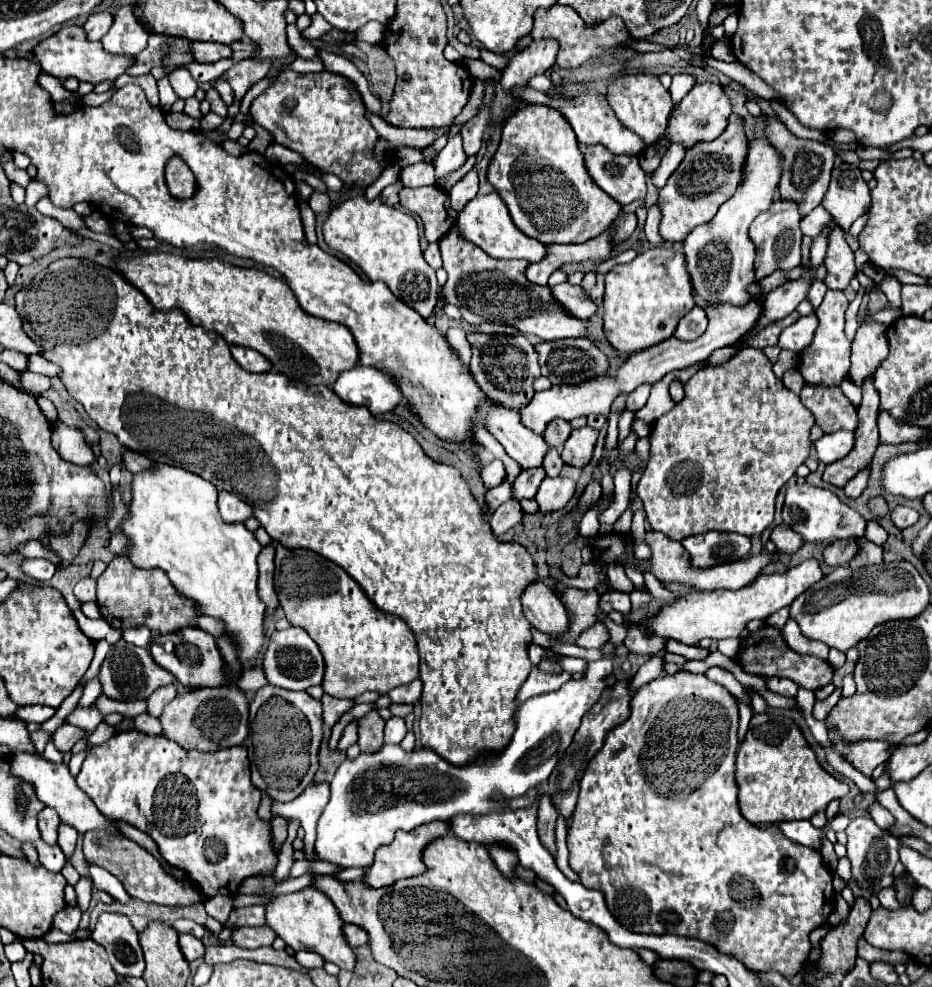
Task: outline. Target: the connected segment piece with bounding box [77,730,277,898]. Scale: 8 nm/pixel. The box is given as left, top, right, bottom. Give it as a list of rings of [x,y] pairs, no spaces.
[[[139,730],[119,732],[105,744],[89,750],[77,776],[77,786],[91,796],[103,816],[123,820],[149,834],[165,862],[183,870],[207,898],[217,894],[235,896],[245,878],[273,870],[277,864],[277,856],[271,850],[271,824],[257,816],[261,792],[251,784],[245,746],[199,752],[185,750],[165,736],[149,736]]]

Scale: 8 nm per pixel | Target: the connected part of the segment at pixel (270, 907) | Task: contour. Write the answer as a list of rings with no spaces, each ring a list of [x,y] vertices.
[[[311,886],[291,894],[271,896],[271,900],[265,904],[265,922],[293,950],[311,950],[317,952],[325,962],[333,962],[343,970],[353,970],[355,954],[343,938],[343,920],[335,904],[317,888]]]

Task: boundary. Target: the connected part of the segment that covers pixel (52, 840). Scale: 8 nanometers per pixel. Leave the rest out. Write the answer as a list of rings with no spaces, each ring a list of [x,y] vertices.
[[[43,808],[39,812],[39,832],[47,844],[57,844],[57,828],[61,820],[53,808]]]

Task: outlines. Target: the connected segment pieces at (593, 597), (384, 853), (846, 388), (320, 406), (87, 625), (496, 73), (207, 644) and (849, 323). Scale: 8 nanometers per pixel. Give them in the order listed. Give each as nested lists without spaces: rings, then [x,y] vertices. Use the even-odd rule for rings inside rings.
[[[567,588],[563,592],[563,602],[567,606],[569,612],[569,620],[571,620],[571,630],[557,640],[563,642],[575,642],[579,632],[583,632],[583,628],[589,628],[597,622],[597,602],[599,602],[599,592],[585,592],[585,590],[577,590],[577,588]]]
[[[433,820],[431,824],[421,824],[419,828],[415,828],[415,830],[411,830],[411,832],[399,830],[399,832],[395,834],[395,838],[393,838],[391,844],[385,844],[383,848],[377,848],[377,852],[375,852],[375,862],[371,864],[371,868],[369,868],[367,874],[363,876],[363,884],[369,886],[369,888],[383,888],[383,886],[395,884],[395,882],[401,880],[401,878],[411,878],[411,876],[423,874],[423,872],[425,872],[425,870],[423,870],[425,864],[423,864],[423,860],[421,860],[421,854],[423,854],[425,846],[427,846],[431,840],[435,840],[435,838],[439,838],[439,836],[447,836],[447,834],[451,834],[447,822],[439,822],[439,820]]]
[[[845,378],[843,384],[841,384],[841,390],[843,390],[843,392],[849,396],[849,400],[855,402],[855,406],[859,408],[859,404],[861,404],[861,388],[855,386],[849,378]]]
[[[63,258],[53,262],[49,268],[41,270],[31,288],[25,294],[25,288],[17,292],[17,312],[23,318],[23,328],[25,332],[45,348],[43,356],[63,368],[61,380],[69,394],[79,400],[87,414],[107,432],[115,434],[119,444],[127,450],[133,450],[137,454],[143,454],[157,464],[167,464],[167,466],[177,466],[183,470],[189,470],[205,480],[209,480],[217,490],[225,490],[229,494],[239,496],[243,502],[247,502],[253,508],[253,516],[259,520],[259,524],[267,530],[267,534],[283,544],[285,548],[307,548],[313,550],[327,560],[343,566],[345,572],[353,576],[353,580],[363,588],[367,598],[383,612],[395,614],[407,622],[411,632],[417,638],[419,646],[419,656],[421,656],[421,682],[423,682],[423,694],[421,694],[421,744],[423,748],[431,748],[439,752],[449,764],[471,764],[475,756],[481,756],[483,752],[501,752],[509,742],[515,732],[515,696],[519,686],[527,680],[531,672],[531,662],[529,662],[529,646],[533,644],[531,636],[531,624],[527,622],[523,608],[521,608],[521,596],[529,584],[537,580],[537,568],[531,558],[531,554],[513,542],[499,542],[489,524],[483,520],[481,506],[475,502],[475,498],[469,492],[467,482],[461,478],[461,472],[453,466],[433,462],[421,446],[415,442],[415,438],[405,432],[401,426],[379,420],[371,416],[371,412],[363,406],[349,406],[339,396],[329,388],[329,386],[305,386],[299,384],[297,380],[291,380],[283,374],[275,372],[263,372],[263,374],[251,374],[235,360],[231,358],[229,344],[217,334],[217,332],[207,332],[201,326],[193,326],[187,316],[181,310],[171,310],[171,312],[159,312],[153,308],[153,304],[125,278],[115,272],[113,268],[107,266],[97,266],[89,260],[77,260],[77,258]],[[91,306],[91,316],[85,316],[87,308]],[[273,470],[277,476],[277,488],[273,490]]]
[[[77,608],[77,610],[73,610],[73,616],[75,616],[75,620],[79,622],[81,632],[83,632],[85,636],[89,636],[93,642],[97,642],[97,640],[105,638],[105,636],[107,636],[107,632],[111,630],[111,626],[109,626],[103,618],[91,620],[91,618],[87,618],[79,608]]]
[[[463,60],[463,62],[465,62],[465,66],[469,68],[469,72],[473,74],[473,78],[487,80],[487,78],[491,78],[491,74],[493,74],[495,82],[499,82],[499,80],[501,80],[501,70],[491,68],[491,66],[487,66],[485,62],[481,62],[481,60]]]
[[[183,628],[179,632],[173,632],[173,634],[167,634],[165,640],[171,640],[175,644],[175,650],[169,654],[165,652],[155,640],[149,644],[149,652],[153,656],[153,660],[169,670],[171,674],[175,674],[175,678],[183,684],[183,686],[189,686],[189,688],[205,688],[205,686],[225,686],[229,684],[227,676],[225,676],[225,664],[221,660],[221,654],[217,650],[217,644],[215,644],[215,638],[199,628]]]
[[[861,286],[857,292],[855,299],[852,302],[850,302],[845,315],[845,334],[849,336],[850,340],[853,340],[853,336],[855,336],[856,330],[859,327],[856,316],[864,294],[865,288]]]

